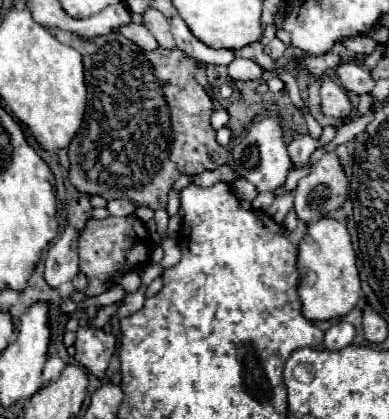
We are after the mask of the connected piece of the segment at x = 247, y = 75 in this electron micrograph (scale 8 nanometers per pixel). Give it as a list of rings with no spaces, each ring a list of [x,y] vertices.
[[[236,58],[228,66],[228,74],[232,80],[256,80],[260,78],[260,72],[262,70],[254,60],[244,60],[244,58]]]

